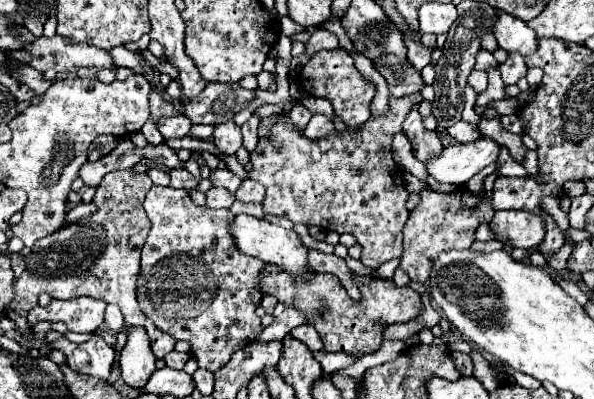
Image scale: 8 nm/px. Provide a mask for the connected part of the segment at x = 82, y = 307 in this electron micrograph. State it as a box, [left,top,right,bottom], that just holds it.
[29,297,105,333]

